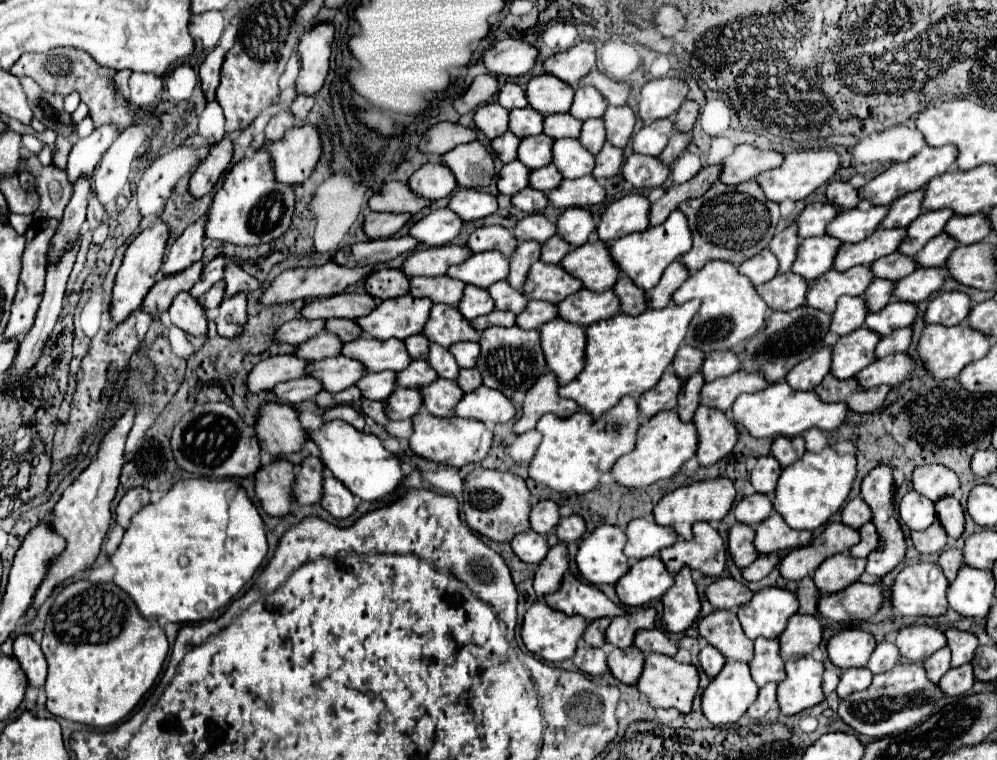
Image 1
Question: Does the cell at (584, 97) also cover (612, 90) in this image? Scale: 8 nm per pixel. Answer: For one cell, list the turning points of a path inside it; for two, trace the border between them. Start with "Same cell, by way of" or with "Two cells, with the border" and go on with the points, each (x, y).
Two cells, with the border (577, 87), (593, 85), (596, 88), (596, 91), (599, 91), (605, 97), (606, 103), (609, 103), (610, 105)

